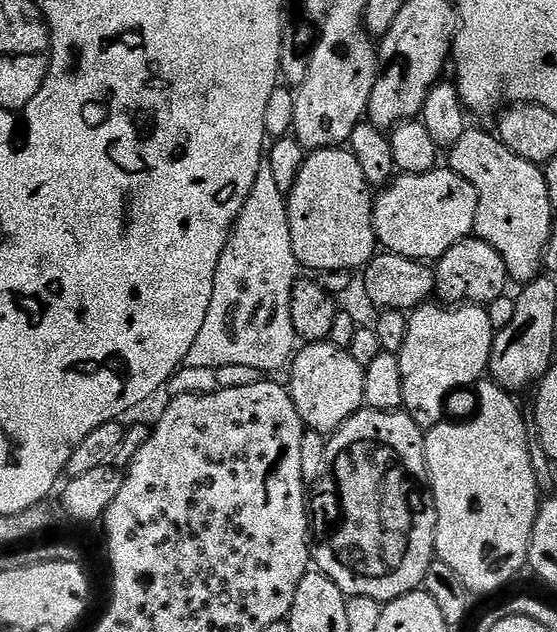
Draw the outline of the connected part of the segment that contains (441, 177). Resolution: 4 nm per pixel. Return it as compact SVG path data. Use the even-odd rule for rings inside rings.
M435 168L427 174L399 173L374 199L374 237L377 245L391 254L408 256L418 262L437 260L448 248L474 234L477 207L476 188L452 169Z

